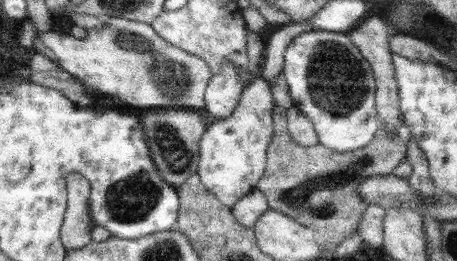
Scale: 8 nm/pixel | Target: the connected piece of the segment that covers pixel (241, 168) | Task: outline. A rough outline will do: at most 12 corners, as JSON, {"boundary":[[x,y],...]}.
{"boundary":[[263,77],[206,126],[198,176],[229,209],[256,187],[273,141]]}

